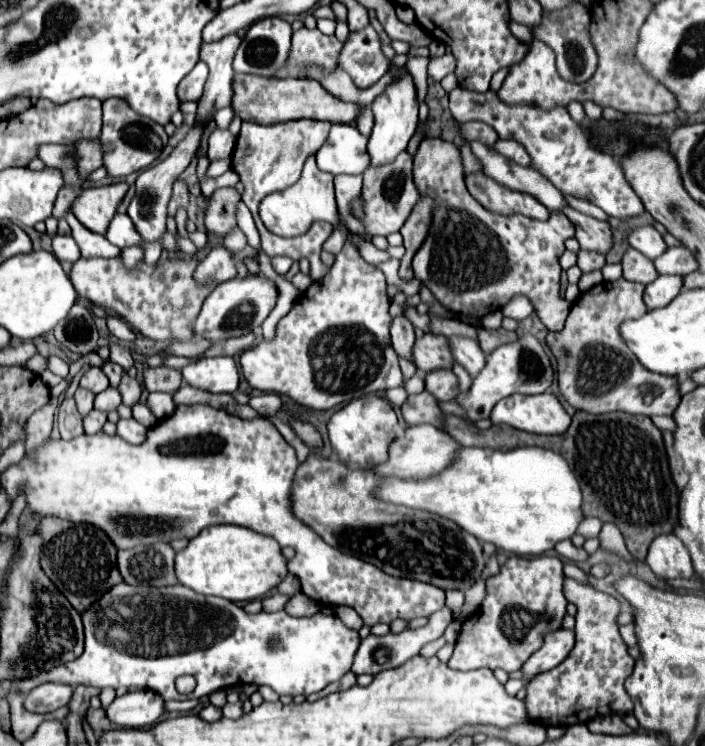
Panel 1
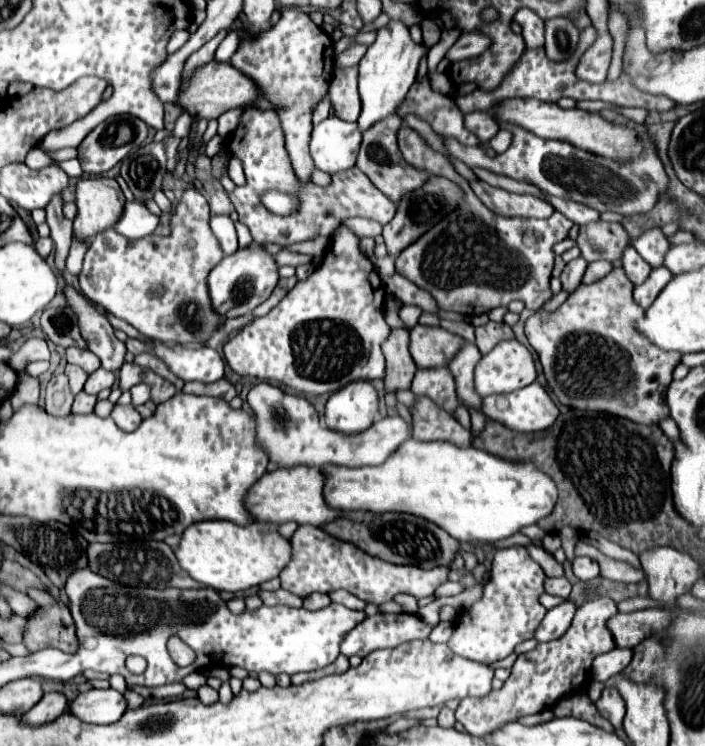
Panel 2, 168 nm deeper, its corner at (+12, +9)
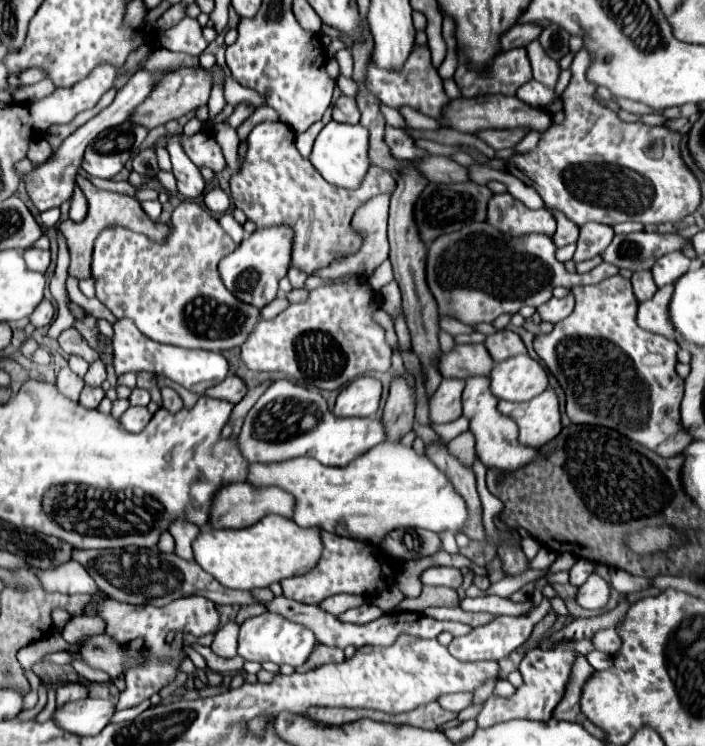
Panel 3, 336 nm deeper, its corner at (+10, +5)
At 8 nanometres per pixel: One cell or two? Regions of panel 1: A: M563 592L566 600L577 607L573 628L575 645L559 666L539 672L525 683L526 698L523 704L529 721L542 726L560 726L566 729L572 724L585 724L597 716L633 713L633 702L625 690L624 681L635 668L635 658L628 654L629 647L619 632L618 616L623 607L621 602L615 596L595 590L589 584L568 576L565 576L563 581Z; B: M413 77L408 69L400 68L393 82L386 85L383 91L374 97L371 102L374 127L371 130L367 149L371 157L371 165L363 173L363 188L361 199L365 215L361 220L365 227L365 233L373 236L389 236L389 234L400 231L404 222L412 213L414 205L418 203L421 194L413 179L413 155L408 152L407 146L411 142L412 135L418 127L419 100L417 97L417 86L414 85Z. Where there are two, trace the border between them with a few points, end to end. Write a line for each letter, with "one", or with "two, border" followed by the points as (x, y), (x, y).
A: one
B: two, border (406, 149), (401, 150), (388, 162), (371, 165)

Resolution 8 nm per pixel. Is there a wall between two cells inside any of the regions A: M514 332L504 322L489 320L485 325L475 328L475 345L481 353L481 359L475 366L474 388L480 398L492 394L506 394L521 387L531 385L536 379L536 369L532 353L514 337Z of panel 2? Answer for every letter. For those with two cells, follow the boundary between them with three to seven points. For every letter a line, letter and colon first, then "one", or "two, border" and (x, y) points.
A: two, border (514, 339), (501, 340), (489, 351), (481, 355)

